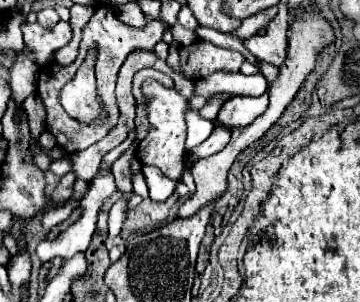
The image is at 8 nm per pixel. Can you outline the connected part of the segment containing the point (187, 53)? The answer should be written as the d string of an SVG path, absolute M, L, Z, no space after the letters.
M196 40L190 46L180 46L180 64L184 74L192 78L202 78L214 72L240 72L244 56L236 50L214 46L212 42Z

